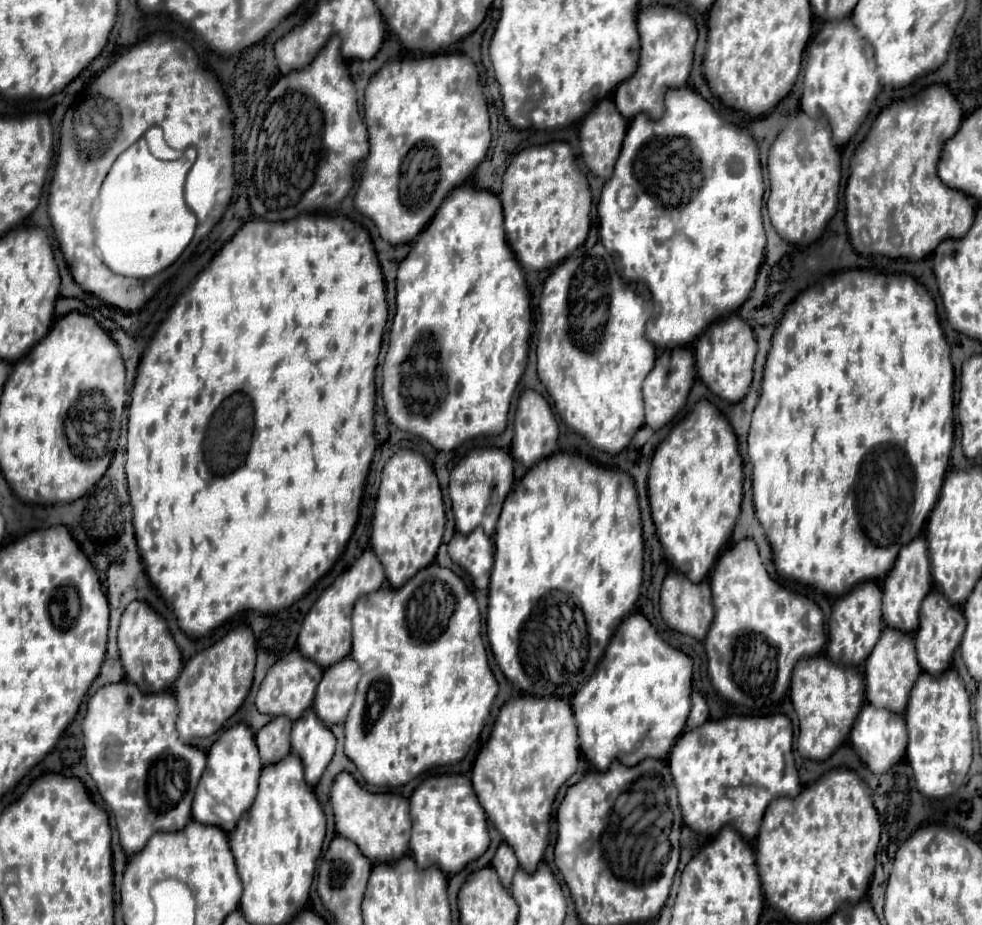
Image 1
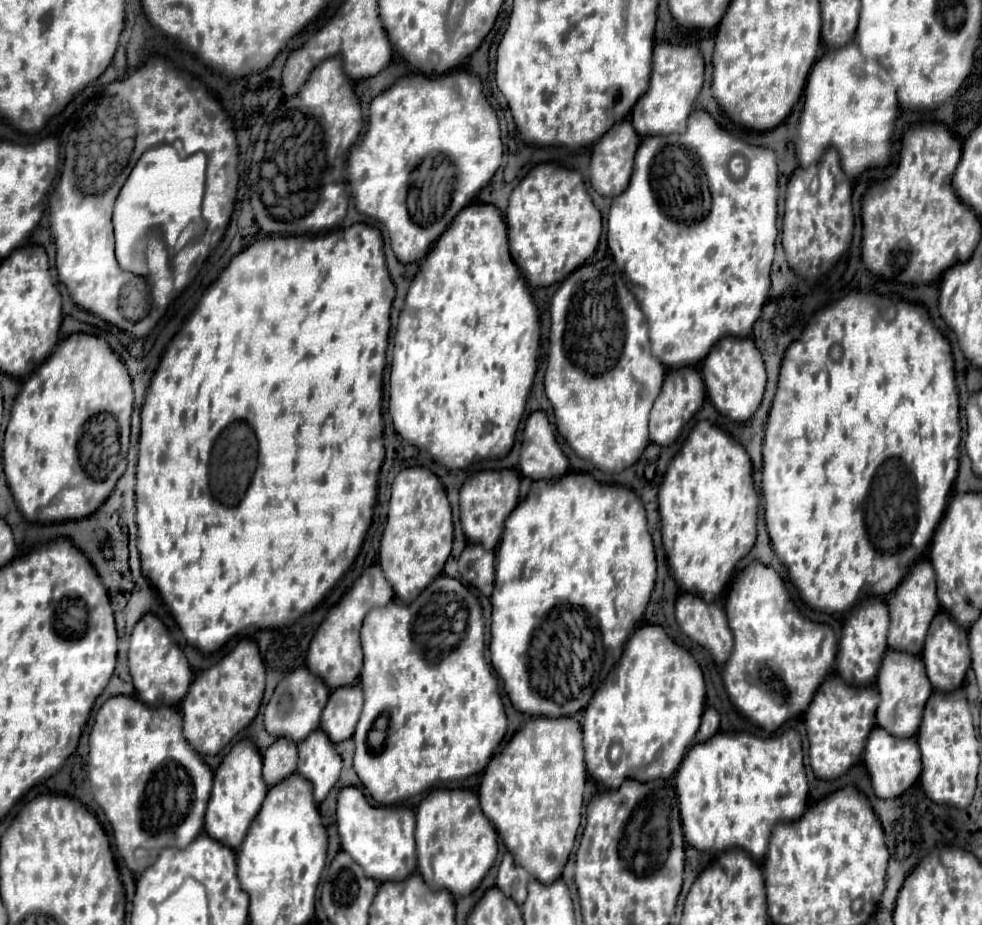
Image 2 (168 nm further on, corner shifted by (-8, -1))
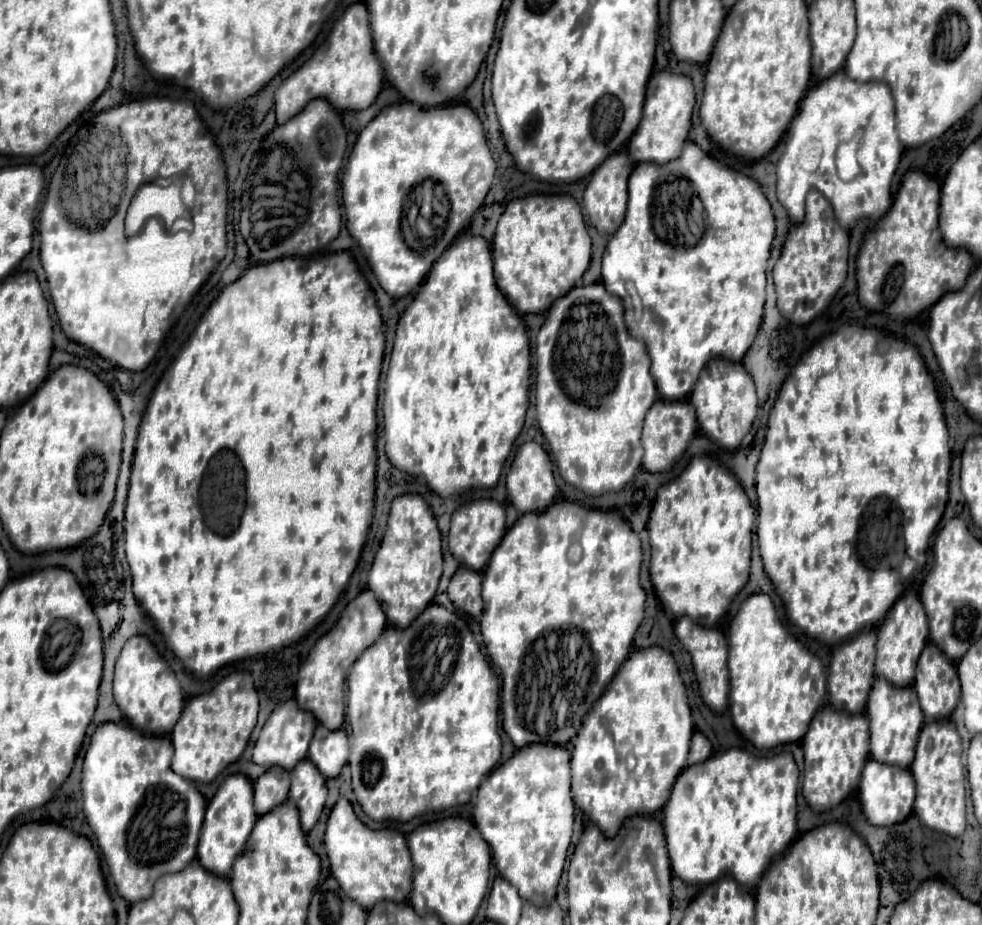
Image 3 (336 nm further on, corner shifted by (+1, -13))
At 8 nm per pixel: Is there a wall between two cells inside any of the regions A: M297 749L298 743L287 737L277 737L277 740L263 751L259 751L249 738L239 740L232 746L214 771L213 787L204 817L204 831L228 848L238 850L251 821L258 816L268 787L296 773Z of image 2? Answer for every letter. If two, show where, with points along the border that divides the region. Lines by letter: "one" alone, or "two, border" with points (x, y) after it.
A: two, border (262, 751), (261, 773), (267, 787)

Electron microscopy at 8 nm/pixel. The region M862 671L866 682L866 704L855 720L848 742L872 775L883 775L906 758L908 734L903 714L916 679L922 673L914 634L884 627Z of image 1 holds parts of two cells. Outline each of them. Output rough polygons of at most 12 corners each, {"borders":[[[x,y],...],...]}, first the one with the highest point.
{"borders":[[[884,627],[866,702],[903,715],[922,673],[914,634]],[[866,702],[848,742],[872,775],[906,758],[904,716]]]}

